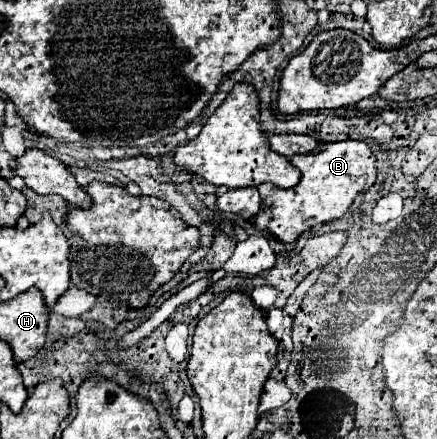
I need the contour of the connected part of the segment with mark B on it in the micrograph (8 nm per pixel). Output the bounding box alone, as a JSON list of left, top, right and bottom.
[255,142,375,244]

